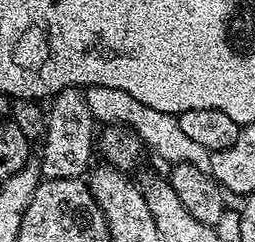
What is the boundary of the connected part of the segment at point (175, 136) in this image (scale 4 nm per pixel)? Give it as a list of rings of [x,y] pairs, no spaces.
[[[90,86],[83,93],[97,123],[121,122],[129,126],[133,130],[131,133],[144,141],[145,147],[153,150],[167,164],[194,164],[194,168],[211,171],[212,154],[182,133],[182,128],[178,128],[177,115],[158,112],[158,108],[150,108],[150,104],[142,104],[142,100],[134,100],[130,92],[122,92],[118,88]]]

